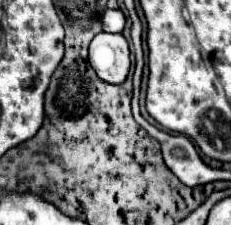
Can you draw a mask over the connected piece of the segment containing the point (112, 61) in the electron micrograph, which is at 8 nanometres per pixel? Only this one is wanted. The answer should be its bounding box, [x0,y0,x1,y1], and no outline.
[89,32,131,84]

